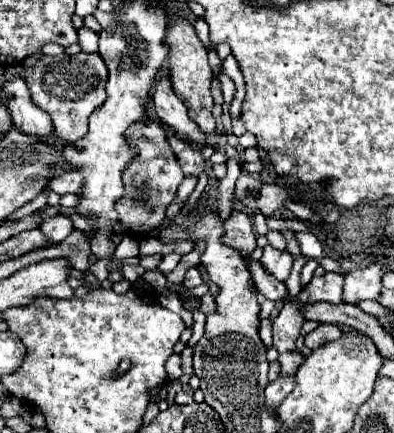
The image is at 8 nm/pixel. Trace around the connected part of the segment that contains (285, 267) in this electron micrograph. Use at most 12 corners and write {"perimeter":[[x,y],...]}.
{"perimeter":[[266,246],[260,264],[284,282],[292,270],[288,252]]}

